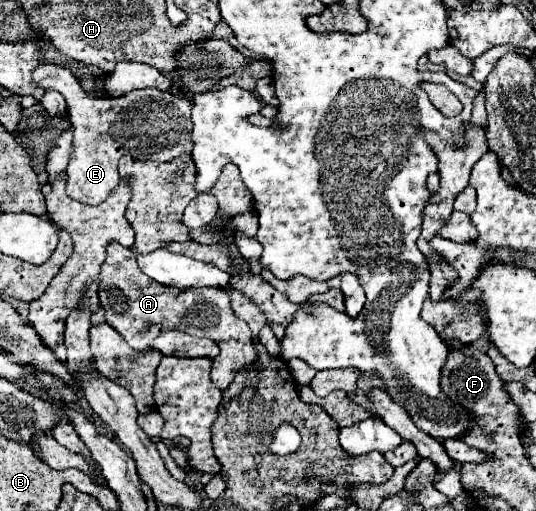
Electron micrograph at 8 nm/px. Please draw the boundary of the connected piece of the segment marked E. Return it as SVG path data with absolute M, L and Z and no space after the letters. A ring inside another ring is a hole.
M41 63L33 69L31 73L33 83L37 83L37 87L41 89L55 89L59 91L65 101L67 101L67 111L69 111L69 119L73 125L73 147L71 147L71 159L67 165L67 195L71 199L77 199L81 203L87 205L99 205L103 199L107 199L107 195L111 193L111 189L115 189L115 185L119 183L119 173L117 173L117 163L123 155L131 155L133 159L153 159L153 161L171 161L181 153L191 153L191 101L185 99L181 93L177 91L161 91L161 89L139 89L139 91L131 91L123 97L101 97L101 99L93 99L89 95L85 95L85 91L79 87L79 81L75 79L75 75L69 69L63 69L59 65L47 65Z

